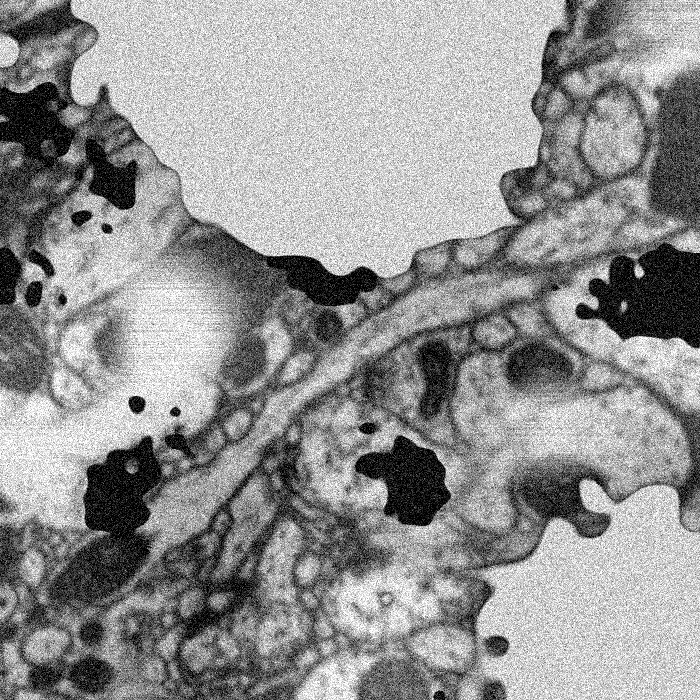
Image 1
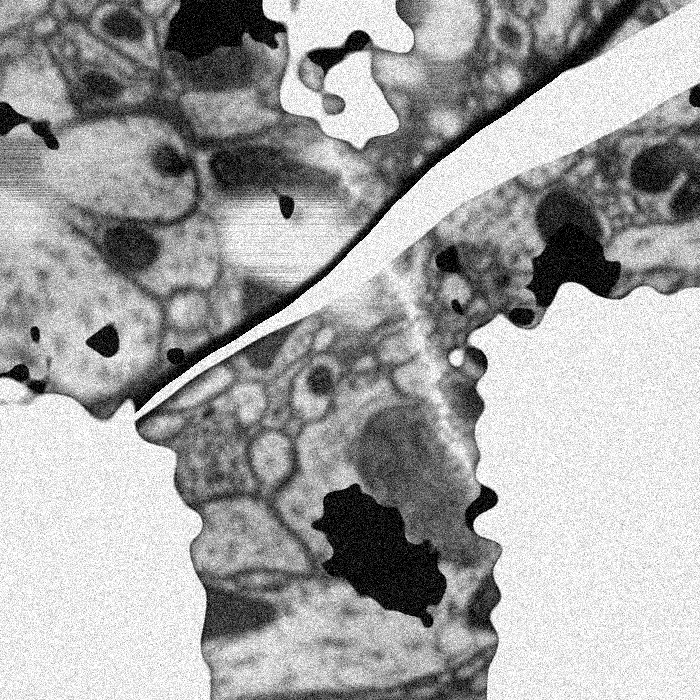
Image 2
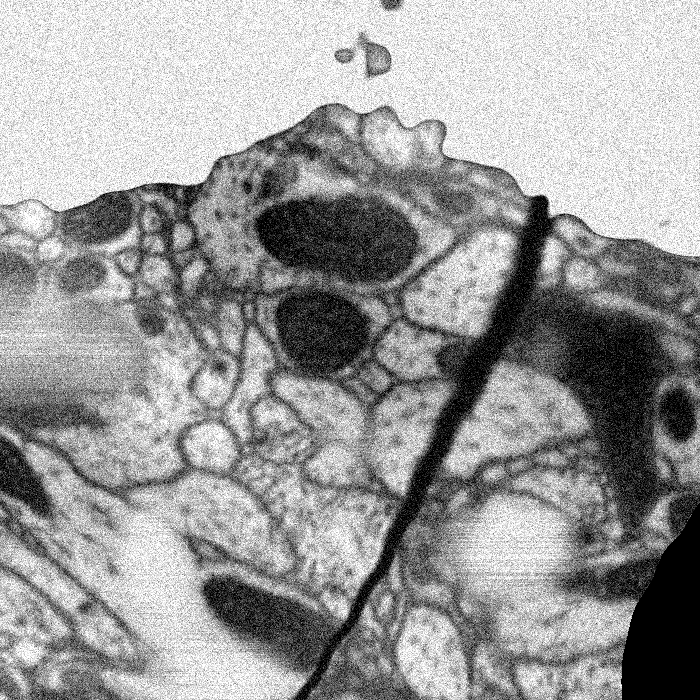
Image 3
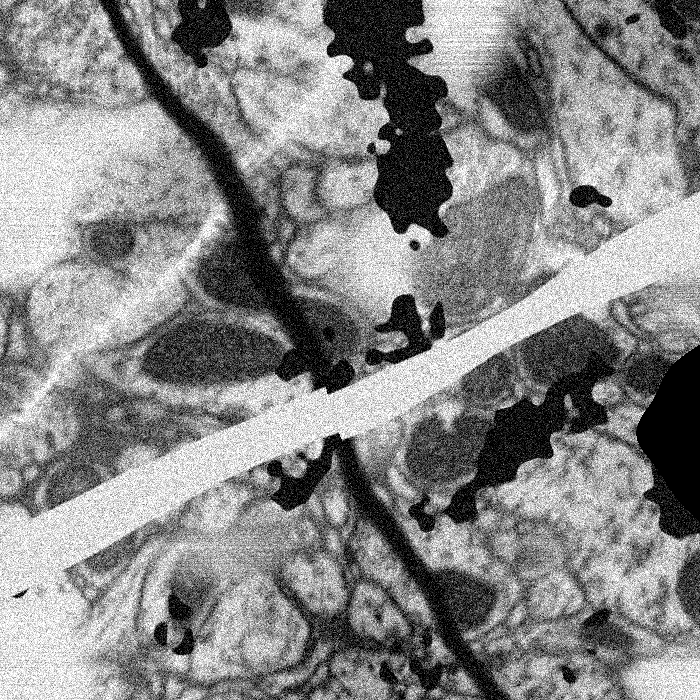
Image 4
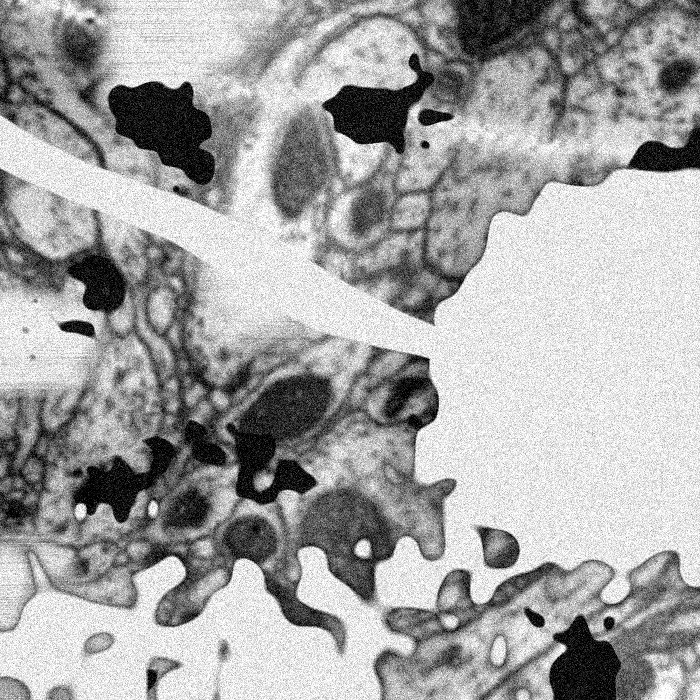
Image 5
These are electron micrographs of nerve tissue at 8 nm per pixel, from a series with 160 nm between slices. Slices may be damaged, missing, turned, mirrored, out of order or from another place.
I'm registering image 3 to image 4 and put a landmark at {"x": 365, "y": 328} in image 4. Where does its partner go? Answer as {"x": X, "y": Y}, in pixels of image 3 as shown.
{"x": 167, "y": 296}

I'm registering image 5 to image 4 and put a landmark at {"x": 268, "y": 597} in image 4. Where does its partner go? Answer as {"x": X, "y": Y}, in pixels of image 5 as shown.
{"x": 78, "y": 225}

